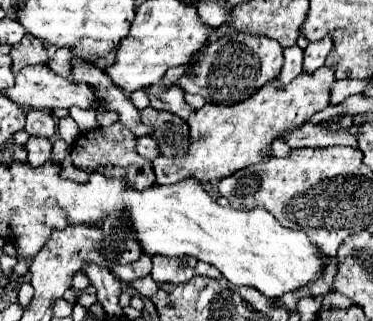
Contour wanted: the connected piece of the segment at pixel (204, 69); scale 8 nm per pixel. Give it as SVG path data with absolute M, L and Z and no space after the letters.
M233 31L209 43L209 47L201 51L199 59L187 69L187 73L181 75L179 85L187 93L203 95L207 103L233 105L253 95L265 83L273 81L281 73L281 67L283 67L283 47L277 41L265 35Z

